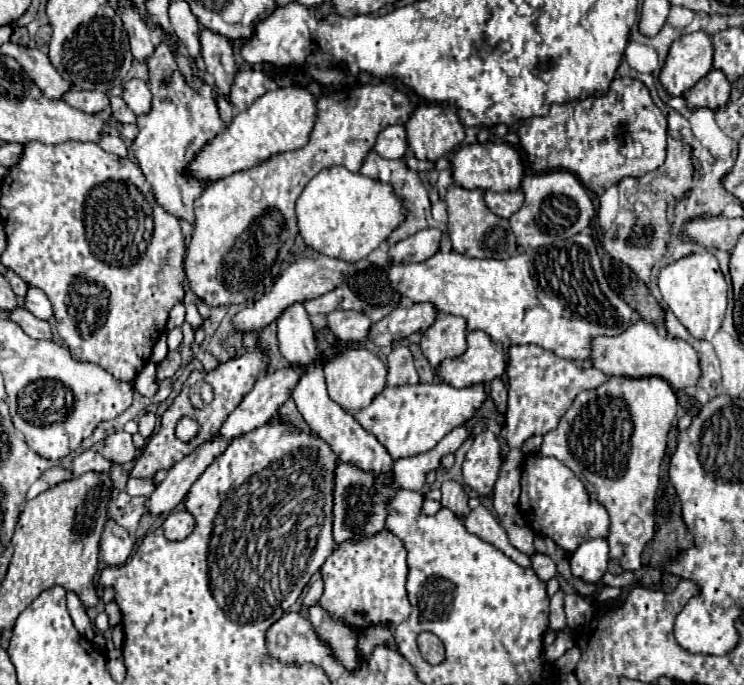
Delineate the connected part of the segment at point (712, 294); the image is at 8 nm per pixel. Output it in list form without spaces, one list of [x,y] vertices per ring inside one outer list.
[[[700,253],[682,257],[670,265],[666,265],[658,275],[658,285],[666,305],[678,317],[678,321],[696,337],[710,341],[714,333],[720,329],[724,311],[728,305],[728,285],[720,271],[720,265],[714,255]]]

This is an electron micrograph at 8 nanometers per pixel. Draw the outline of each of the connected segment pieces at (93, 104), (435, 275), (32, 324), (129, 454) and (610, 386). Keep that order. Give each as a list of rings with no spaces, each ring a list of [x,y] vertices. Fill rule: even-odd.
[[[70,89],[62,97],[68,105],[84,111],[84,113],[100,113],[104,107],[108,107],[108,95],[104,93],[92,93],[92,91],[74,91]]]
[[[578,233],[566,241],[558,241],[554,245],[542,245],[536,251],[524,251],[516,257],[510,257],[506,261],[496,261],[496,259],[468,259],[456,251],[438,251],[434,253],[430,259],[422,261],[422,263],[388,263],[388,281],[390,285],[402,295],[402,297],[408,297],[412,303],[432,303],[436,307],[436,311],[440,313],[450,313],[450,315],[460,315],[466,319],[466,329],[468,331],[484,331],[492,337],[492,341],[496,343],[502,343],[504,347],[508,345],[526,345],[526,343],[534,343],[534,345],[540,345],[552,353],[556,353],[558,357],[564,357],[564,359],[588,359],[590,357],[590,341],[598,335],[620,335],[626,327],[632,325],[632,315],[634,311],[610,289],[610,285],[606,283],[606,277],[602,273],[602,267],[600,267],[600,257],[598,257],[598,251],[596,251],[596,243],[592,239],[592,235],[586,235],[586,233]]]
[[[16,307],[14,311],[6,313],[14,323],[18,323],[30,337],[34,339],[52,339],[52,333],[50,333],[50,325],[48,321],[40,321],[36,319],[30,311],[26,311],[24,307]]]
[[[116,431],[116,433],[110,433],[100,449],[98,449],[104,457],[108,457],[112,463],[130,463],[134,461],[134,453],[136,453],[136,447],[132,443],[132,435],[126,433],[126,431]]]
[[[610,377],[604,385],[576,395],[574,403],[560,419],[558,427],[544,435],[540,453],[562,461],[584,483],[592,501],[606,507],[610,515],[610,559],[622,569],[636,571],[642,567],[640,553],[654,535],[654,501],[660,485],[660,463],[666,455],[666,441],[676,417],[678,401],[672,387],[662,377]]]

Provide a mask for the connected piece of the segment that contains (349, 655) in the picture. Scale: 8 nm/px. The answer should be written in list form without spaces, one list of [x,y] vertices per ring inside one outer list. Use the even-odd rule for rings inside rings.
[[[312,605],[308,609],[308,619],[316,629],[316,635],[332,649],[332,653],[336,653],[336,659],[344,665],[344,669],[356,669],[356,633],[350,627],[332,621],[332,617],[320,605]]]

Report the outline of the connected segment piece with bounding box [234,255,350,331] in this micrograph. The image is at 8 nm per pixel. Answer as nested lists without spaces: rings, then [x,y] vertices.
[[[320,255],[316,261],[314,259],[298,259],[294,263],[288,265],[288,269],[284,269],[284,273],[276,279],[274,287],[270,289],[270,293],[266,293],[262,299],[258,299],[256,303],[252,303],[250,307],[246,307],[244,311],[240,311],[236,317],[234,317],[234,327],[238,331],[260,331],[264,329],[268,323],[276,321],[278,315],[290,307],[292,303],[304,303],[306,299],[314,299],[314,297],[320,297],[324,295],[326,291],[332,291],[334,287],[342,285],[342,273],[344,271],[350,271],[350,265],[340,261],[340,259],[330,259],[330,257],[324,257]]]

